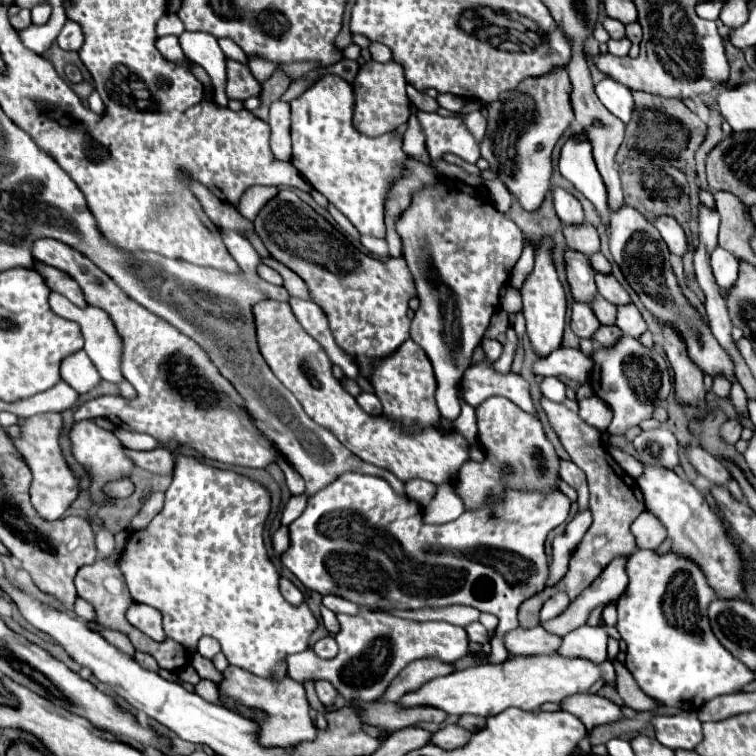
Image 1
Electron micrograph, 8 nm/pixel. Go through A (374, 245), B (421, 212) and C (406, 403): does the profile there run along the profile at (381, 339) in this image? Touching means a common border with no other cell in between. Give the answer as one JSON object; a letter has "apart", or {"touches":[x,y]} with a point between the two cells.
{"A":{"touches":[374,255]},"B":{"touches":[410,273]},"C":{"touches":[387,355]}}

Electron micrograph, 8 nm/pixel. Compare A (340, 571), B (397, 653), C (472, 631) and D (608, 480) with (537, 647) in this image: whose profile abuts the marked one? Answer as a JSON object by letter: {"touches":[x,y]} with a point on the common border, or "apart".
{"A":{"touches":[504,638]},"B":"apart","C":"apart","D":{"touches":[528,628]}}

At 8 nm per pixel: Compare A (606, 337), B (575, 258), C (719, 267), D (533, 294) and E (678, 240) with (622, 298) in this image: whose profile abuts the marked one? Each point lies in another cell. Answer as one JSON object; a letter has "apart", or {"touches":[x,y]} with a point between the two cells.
{"A":"apart","B":{"touches":[595,283]},"C":"apart","D":"apart","E":"apart"}

